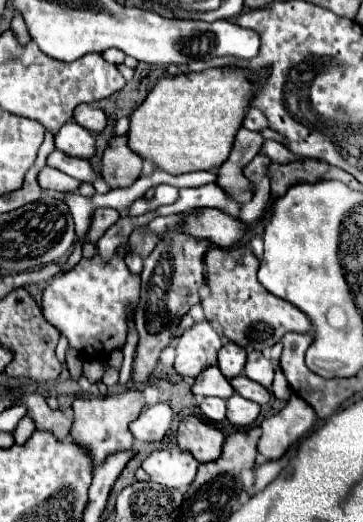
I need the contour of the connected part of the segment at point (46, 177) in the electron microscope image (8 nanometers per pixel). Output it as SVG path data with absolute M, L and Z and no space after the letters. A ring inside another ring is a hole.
M45 166L39 172L39 186L49 188L49 190L57 190L57 192L77 192L81 182L77 182L75 178L63 174L51 166Z

